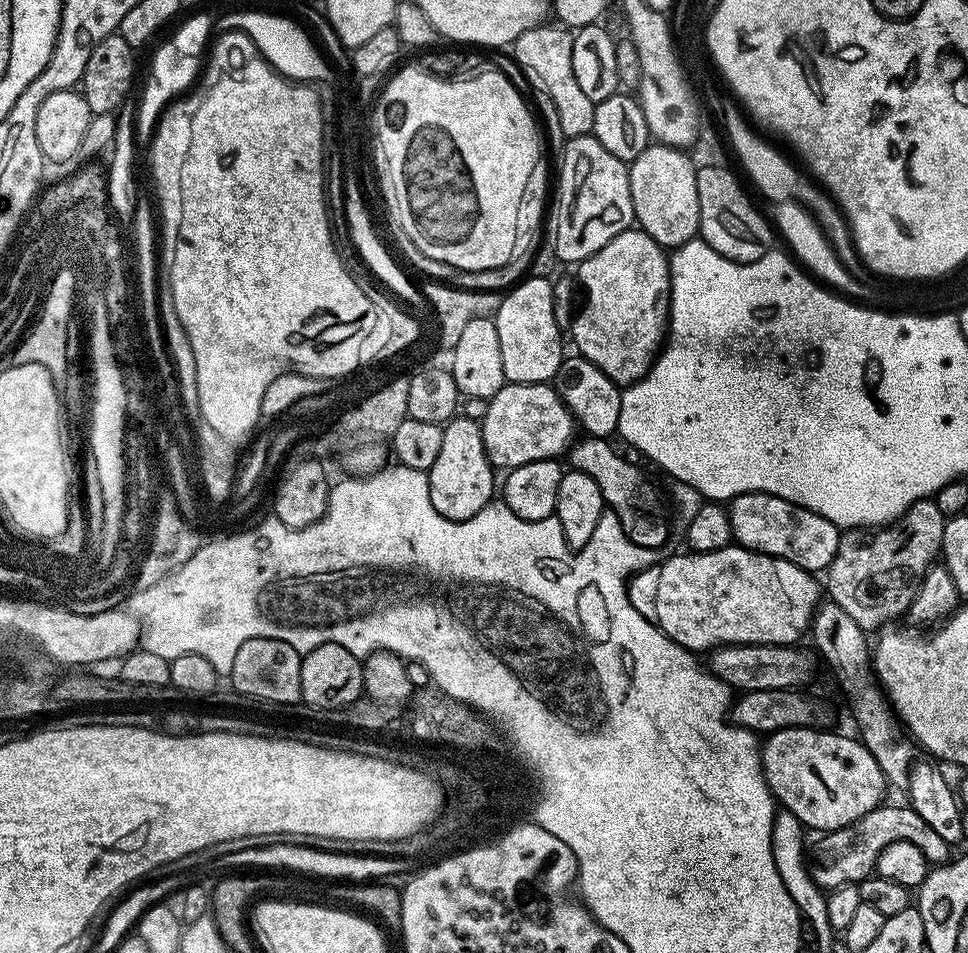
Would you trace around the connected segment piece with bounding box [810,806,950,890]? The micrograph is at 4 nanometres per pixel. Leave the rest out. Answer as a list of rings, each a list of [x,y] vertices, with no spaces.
[[[880,806],[869,811],[872,813],[868,816],[868,824],[861,823],[857,828],[849,826],[833,830],[819,837],[820,845],[810,852],[811,883],[816,883],[818,887],[824,888],[823,890],[831,890],[840,888],[844,884],[856,884],[865,880],[867,876],[873,875],[876,857],[887,844],[892,844],[895,840],[905,840],[918,846],[918,850],[924,854],[924,859],[929,865],[939,866],[949,863],[950,844],[940,838],[937,831],[932,830],[913,808],[884,807]]]

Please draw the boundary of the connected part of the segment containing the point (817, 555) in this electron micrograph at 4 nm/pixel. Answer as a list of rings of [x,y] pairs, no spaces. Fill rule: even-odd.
[[[749,492],[731,501],[730,532],[735,539],[736,536],[740,539],[737,540],[739,547],[763,552],[766,556],[791,558],[813,574],[823,573],[832,565],[842,535],[841,529],[826,517],[766,492]]]

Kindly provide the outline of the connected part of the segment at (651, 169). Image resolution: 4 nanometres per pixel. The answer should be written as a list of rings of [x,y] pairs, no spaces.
[[[655,142],[649,143],[646,150],[642,150],[642,154],[638,154],[638,158],[631,161],[628,169],[628,177],[630,178],[630,198],[634,202],[634,214],[636,215],[635,223],[638,225],[640,231],[650,234],[650,238],[654,238],[654,242],[658,242],[661,248],[671,250],[673,248],[681,248],[686,242],[697,239],[700,230],[700,214],[702,209],[698,206],[698,184],[696,182],[697,165],[692,164],[692,160],[688,157],[687,151],[678,148],[668,148],[664,144]]]

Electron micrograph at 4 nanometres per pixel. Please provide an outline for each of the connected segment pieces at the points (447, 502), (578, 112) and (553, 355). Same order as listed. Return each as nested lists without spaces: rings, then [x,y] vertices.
[[[471,418],[453,419],[444,428],[438,458],[427,471],[430,502],[434,510],[438,510],[440,516],[455,521],[468,520],[478,514],[493,499],[492,472],[494,465],[488,459],[488,451],[484,449],[479,423]]]
[[[563,26],[548,27],[531,28],[526,30],[526,34],[518,34],[516,41],[510,45],[510,52],[522,67],[529,68],[536,75],[537,82],[544,87],[544,92],[556,111],[556,124],[564,138],[591,136],[597,104],[586,98],[586,94],[578,86],[578,78],[574,78],[573,33]]]
[[[540,276],[533,280],[525,278],[501,299],[500,307],[494,313],[498,346],[502,346],[502,370],[507,383],[548,384],[557,379],[566,351],[560,345],[562,328],[556,322],[558,309],[552,298],[552,285],[551,279],[543,280]]]

